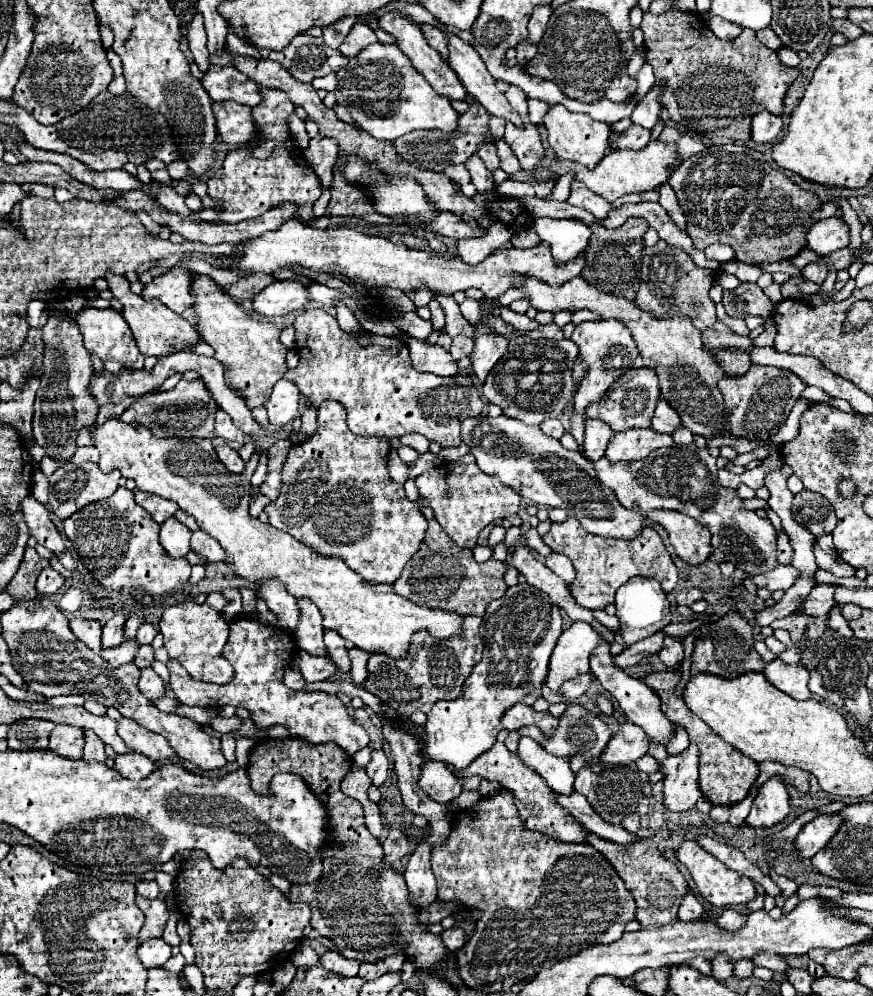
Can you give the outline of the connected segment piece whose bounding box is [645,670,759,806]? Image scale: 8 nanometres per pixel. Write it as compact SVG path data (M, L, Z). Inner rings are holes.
M668 670L666 672L655 672L647 674L645 684L649 688L653 688L659 698L661 698L661 710L665 712L665 716L669 716L671 722L683 726L689 732L691 742L699 744L701 750L701 760L699 760L699 788L703 792L703 796L713 802L713 804L723 804L723 806L731 806L741 802L751 784L757 780L759 776L759 768L753 760L749 760L747 756L743 756L739 750L735 750L731 744L721 744L721 738L712 732L712 730L698 718L693 712L687 712L687 706L683 702L683 698L675 696L675 686L680 682L681 674L673 673Z

